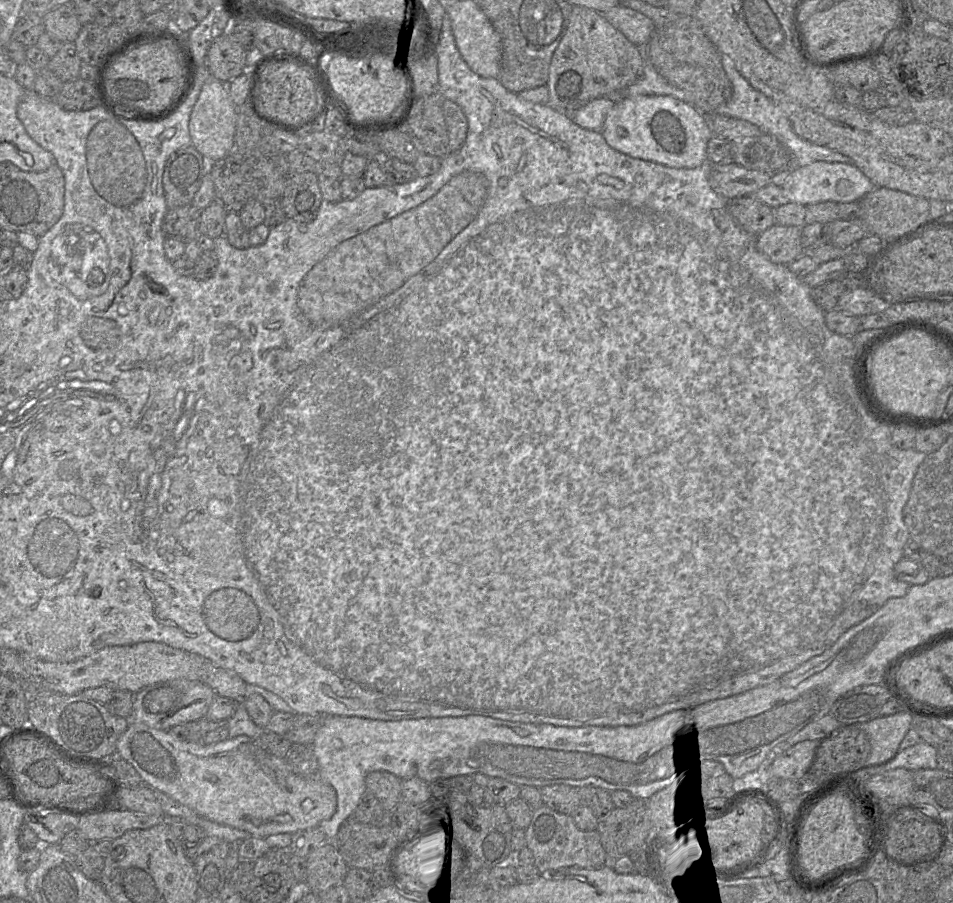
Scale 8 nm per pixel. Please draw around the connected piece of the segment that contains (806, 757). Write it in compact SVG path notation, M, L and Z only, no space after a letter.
M802 741L778 755L769 766L770 780L798 781L803 778L814 760L819 744L820 741Z

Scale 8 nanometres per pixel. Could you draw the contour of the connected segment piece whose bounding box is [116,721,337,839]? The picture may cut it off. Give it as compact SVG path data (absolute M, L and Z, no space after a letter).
M131 721L127 730L120 736L117 741L116 756L131 764L142 778L144 784L152 788L154 791L159 791L166 794L170 798L176 800L182 805L189 807L197 814L208 820L218 824L244 830L248 832L252 837L256 838L265 839L268 836L282 833L294 834L298 831L318 827L322 821L328 820L334 815L337 807L336 792L329 784L323 782L318 777L301 777L296 775L291 770L285 759L278 758L266 752L257 744L257 740L245 735L230 738L216 744L207 745L204 743L194 743L178 739L168 731L157 730L145 724Z

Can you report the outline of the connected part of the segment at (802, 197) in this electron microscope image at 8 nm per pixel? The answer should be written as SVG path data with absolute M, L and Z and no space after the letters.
M825 161L796 168L781 187L790 202L803 206L825 201L855 202L876 188L854 164Z

